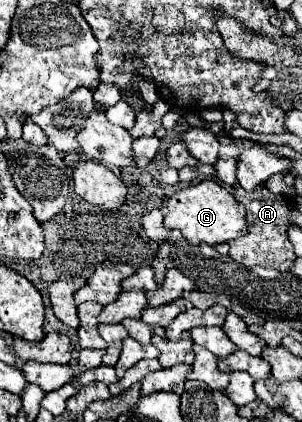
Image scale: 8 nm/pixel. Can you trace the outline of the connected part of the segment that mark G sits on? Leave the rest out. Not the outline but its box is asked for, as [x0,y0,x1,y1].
[165,180,247,246]

